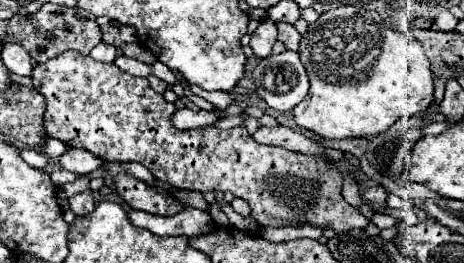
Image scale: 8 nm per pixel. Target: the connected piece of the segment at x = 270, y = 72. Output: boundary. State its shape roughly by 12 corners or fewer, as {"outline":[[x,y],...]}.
{"outline":[[298,51],[260,59],[250,71],[256,93],[292,111],[308,93]]}

